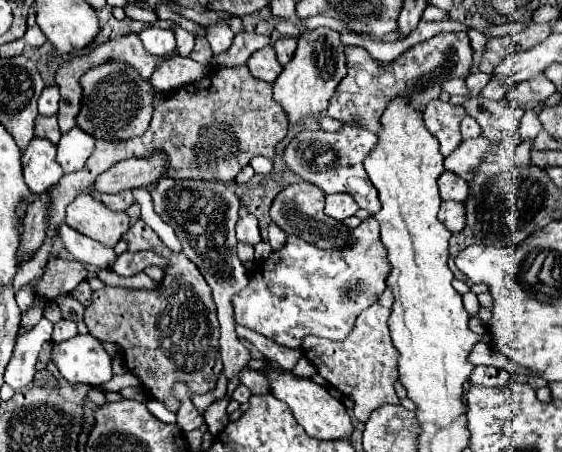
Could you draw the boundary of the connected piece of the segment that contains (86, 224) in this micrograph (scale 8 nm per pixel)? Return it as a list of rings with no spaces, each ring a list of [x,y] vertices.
[[[78,194],[66,208],[66,224],[76,232],[114,246],[130,228],[126,212],[112,212],[92,194]]]

